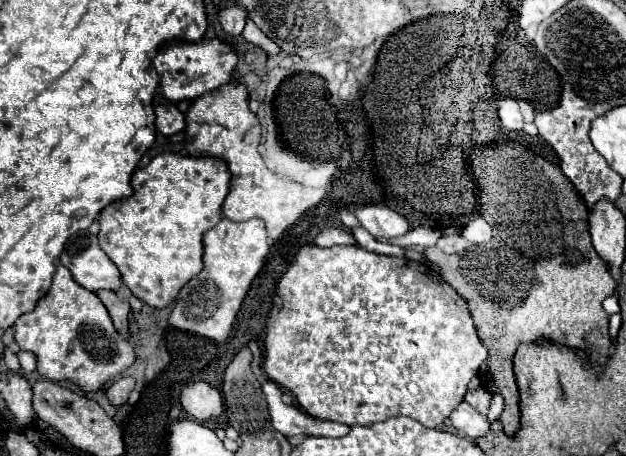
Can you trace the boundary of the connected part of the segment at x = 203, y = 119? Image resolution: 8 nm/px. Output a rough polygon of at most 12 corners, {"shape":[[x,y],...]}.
{"shape":[[229,83],[185,113],[189,156],[231,173],[223,213],[279,239],[315,201],[257,151],[247,89]]}

